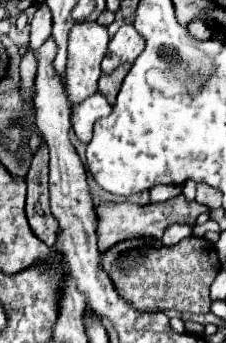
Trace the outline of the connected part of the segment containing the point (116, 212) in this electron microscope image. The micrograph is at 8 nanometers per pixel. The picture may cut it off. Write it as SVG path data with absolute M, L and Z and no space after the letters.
M182 193L170 201L164 203L148 203L144 207L136 205L136 203L100 203L96 207L96 215L98 215L98 249L104 251L108 247L112 247L114 243L122 241L122 239L132 239L132 237L154 237L160 239L164 229L172 223L196 223L196 217L200 213L210 211L210 207L200 205L198 201L188 201Z

